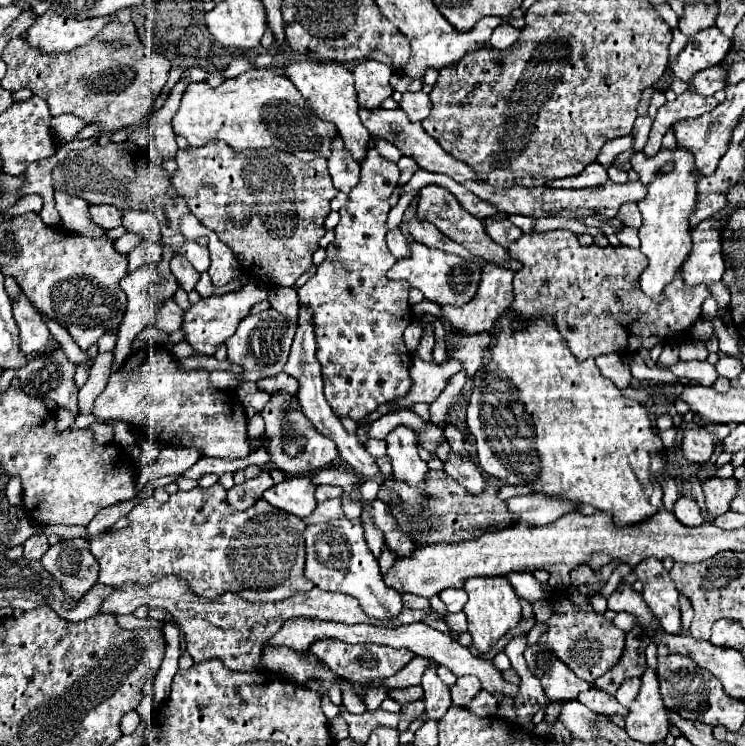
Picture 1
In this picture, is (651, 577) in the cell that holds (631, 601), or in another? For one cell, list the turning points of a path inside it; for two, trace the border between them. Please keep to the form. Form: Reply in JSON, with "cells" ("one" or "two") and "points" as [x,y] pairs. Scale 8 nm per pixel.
{"cells":"two","points":[[641,592],[643,600],[647,603],[649,610],[653,613],[653,616],[658,620],[659,628]]}

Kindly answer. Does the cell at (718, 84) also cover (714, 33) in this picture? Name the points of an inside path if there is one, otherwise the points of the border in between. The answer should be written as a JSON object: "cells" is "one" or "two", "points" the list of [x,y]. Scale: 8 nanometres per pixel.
{"cells":"two","points":[[688,83],[691,81],[691,78],[693,78],[693,76],[697,72],[705,70],[705,68],[710,68],[711,66],[718,65]]}

